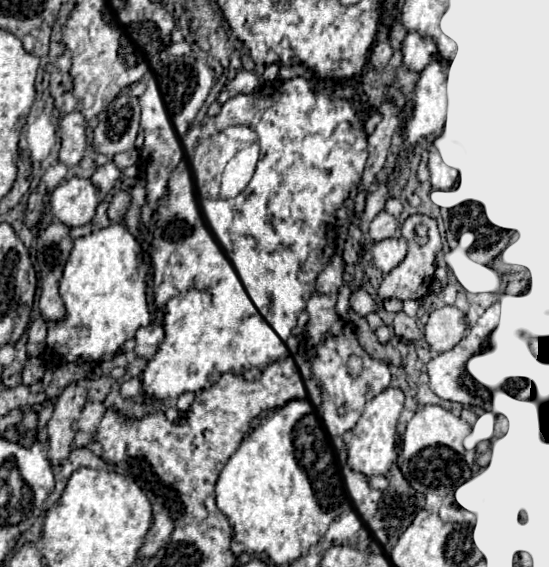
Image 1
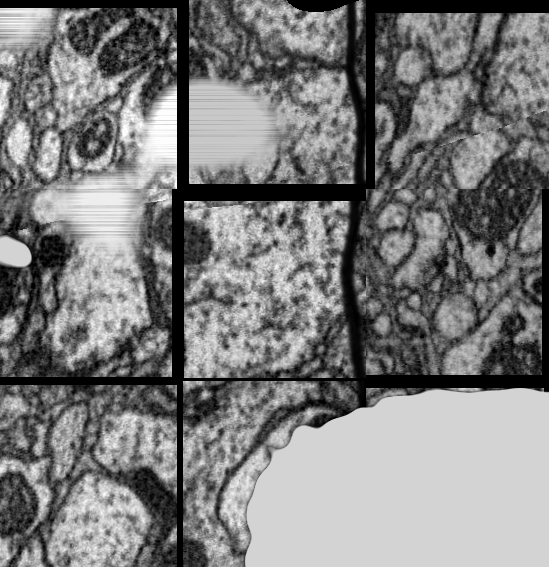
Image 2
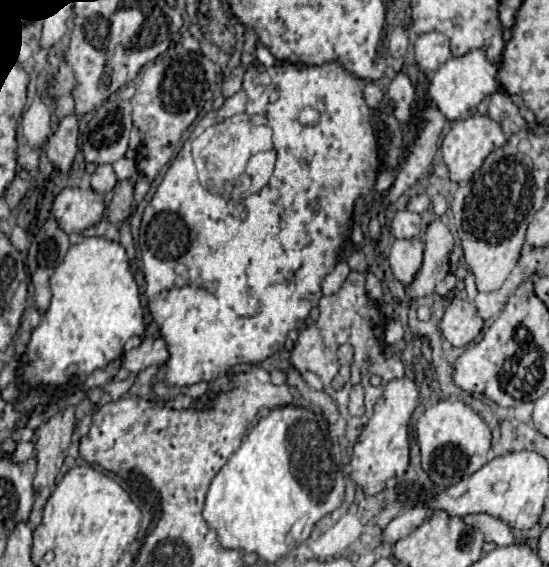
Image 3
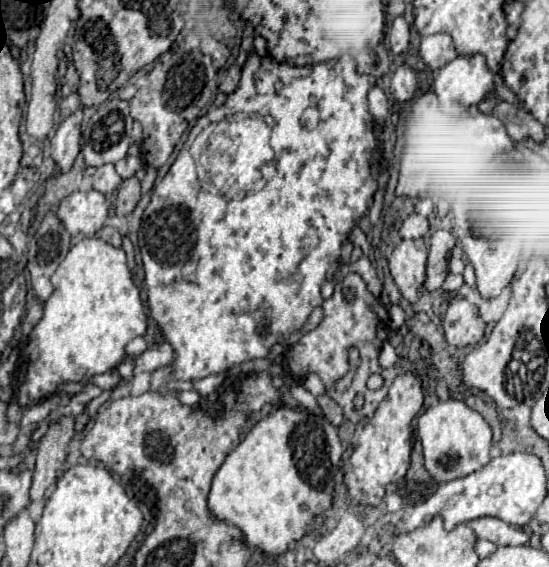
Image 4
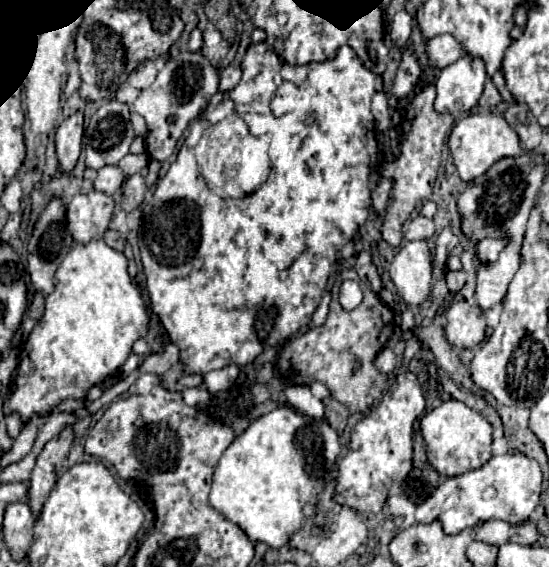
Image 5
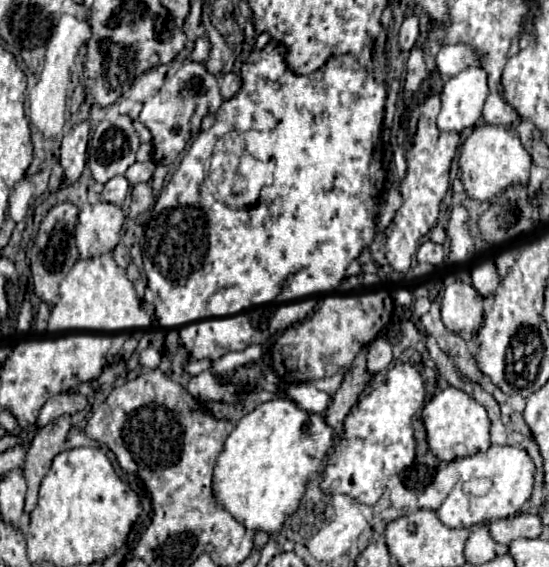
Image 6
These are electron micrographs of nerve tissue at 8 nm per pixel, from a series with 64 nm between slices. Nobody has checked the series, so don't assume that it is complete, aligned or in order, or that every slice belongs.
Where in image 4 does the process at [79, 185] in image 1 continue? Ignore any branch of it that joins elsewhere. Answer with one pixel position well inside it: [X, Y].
[84, 212]

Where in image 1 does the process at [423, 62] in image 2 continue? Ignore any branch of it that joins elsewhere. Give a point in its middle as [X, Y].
[418, 51]

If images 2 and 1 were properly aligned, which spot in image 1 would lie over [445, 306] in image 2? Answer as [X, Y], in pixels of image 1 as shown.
[437, 319]

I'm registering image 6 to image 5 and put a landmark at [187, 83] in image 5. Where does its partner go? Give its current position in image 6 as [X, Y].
[190, 93]

